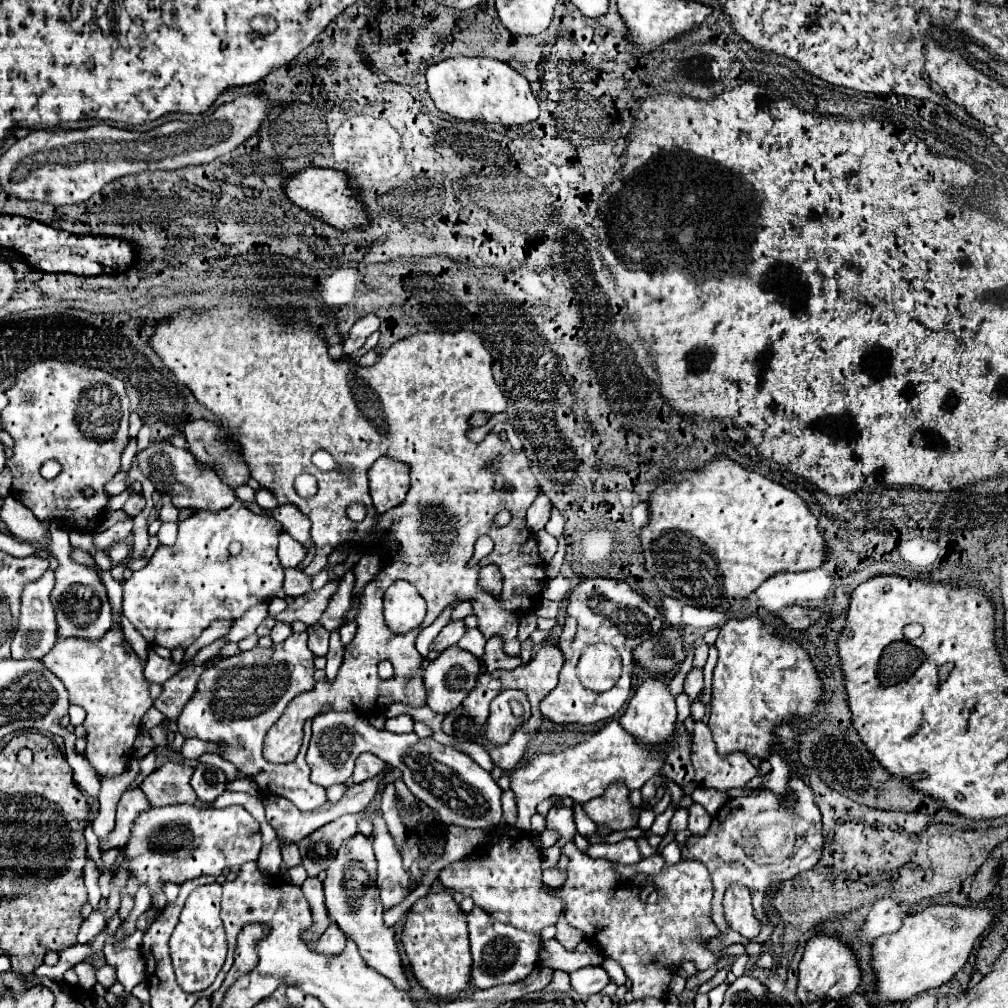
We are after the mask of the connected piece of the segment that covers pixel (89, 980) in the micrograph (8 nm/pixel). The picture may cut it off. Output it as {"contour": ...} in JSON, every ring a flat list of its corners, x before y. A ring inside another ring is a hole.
{"contour":[[81,962,74,966,74,972,76,972,79,978,79,985,84,990,90,990,96,984,96,969,90,964,90,962]]}

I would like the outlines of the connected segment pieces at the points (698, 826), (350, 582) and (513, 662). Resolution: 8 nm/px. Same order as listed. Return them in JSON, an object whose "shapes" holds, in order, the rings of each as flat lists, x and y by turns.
{"shapes":[[[692,804,690,808,688,808,688,830,692,832,692,834,704,834,708,828,710,828,710,822,712,822,712,818,710,818,710,814,704,810,704,806,702,804]],[[348,570,340,582,340,588,332,594,332,600,328,602,328,608,324,610,324,616,320,618,320,624,332,632,340,628,342,618,346,616,346,612,350,610,350,592,354,588,354,574,352,570]],[[498,636,490,638,486,642,486,652,480,656,480,662,486,666,488,672,494,672,494,670,512,670,512,668,518,668,520,666,520,658,510,658,504,654,502,650,502,640]]]}

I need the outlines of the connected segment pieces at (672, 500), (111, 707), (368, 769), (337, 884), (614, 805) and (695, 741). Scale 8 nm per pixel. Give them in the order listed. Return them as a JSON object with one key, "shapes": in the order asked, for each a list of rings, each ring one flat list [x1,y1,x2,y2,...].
{"shapes":[[[718,458,698,468,698,476,676,486,664,484,668,476,670,474,664,474,658,490,648,496,652,518,642,530,646,570,664,596,696,608,726,610,738,600,748,598,764,580,778,572,806,572,828,560,828,550,824,536,818,530,818,520,812,516,806,502,782,484,756,472,748,472,728,458]],[[114,624,100,640,64,638,58,640,52,652,42,658,66,686,70,704,86,710,86,758,96,768,98,776,118,776,126,770,132,758,132,744,140,732,140,720,152,706,150,684,144,678,144,666,136,652,124,652,124,636,120,624]],[[364,752,356,758,356,768,354,768,352,780,354,782,364,782,364,780,380,774,384,768,386,768,386,764,378,756,372,756,370,752]],[[358,834,352,840,344,842,344,846,338,850,338,856,328,868,328,876,324,880,324,900,330,920,336,922,336,926,344,932,348,940,354,940,364,962,376,972,380,972,384,978,392,980,398,990,408,992,410,984,402,968,396,944,396,930,392,926,386,926,382,918,384,906,380,904,376,888,376,856,366,836]],[[610,784,610,786,608,786,608,792,604,792,602,796,586,802,586,804,584,804,584,810,586,810,586,814,588,814,598,826,606,826,610,832,630,830,630,828,638,826,640,808,634,808,628,796,630,796,630,790,624,788,624,784]],[[698,721,692,736,691,762,694,780,699,786,728,792,742,788,748,780,758,774,744,752,720,756,716,752,712,732,702,721]]]}

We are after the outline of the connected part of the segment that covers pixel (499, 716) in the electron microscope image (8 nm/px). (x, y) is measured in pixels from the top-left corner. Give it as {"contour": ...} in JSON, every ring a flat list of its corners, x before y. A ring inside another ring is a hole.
{"contour":[[504,690,500,692,490,706,490,718,484,726,484,738,488,738,494,744,504,744,516,726,520,726,530,716,530,704,520,690],[512,702,522,704,522,714,516,716,512,710]]}

